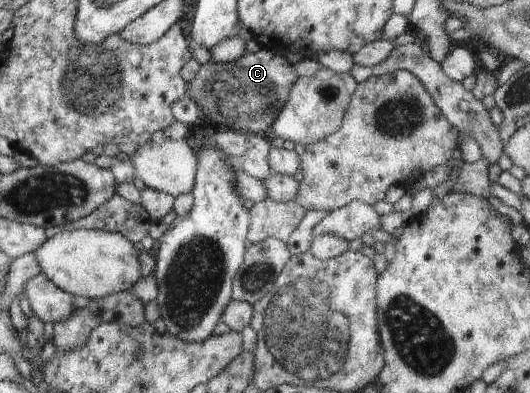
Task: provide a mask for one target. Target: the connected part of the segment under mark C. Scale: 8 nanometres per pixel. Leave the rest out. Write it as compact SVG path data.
M261 48L255 53L244 54L233 64L210 61L202 65L195 79L188 83L188 93L206 115L207 123L212 124L213 127L226 125L228 128L238 129L238 131L244 130L247 133L265 135L287 104L292 86L295 85L298 78L300 76L285 56L274 50Z

